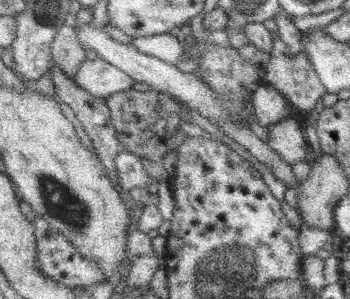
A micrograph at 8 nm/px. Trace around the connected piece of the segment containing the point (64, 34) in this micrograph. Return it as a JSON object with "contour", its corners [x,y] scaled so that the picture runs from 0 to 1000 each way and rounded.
{"contour":[[[180,84],[151,144],[154,204],[189,237],[189,251],[223,284],[223,244],[243,217],[246,164],[234,151],[229,114],[214,84]]]}

